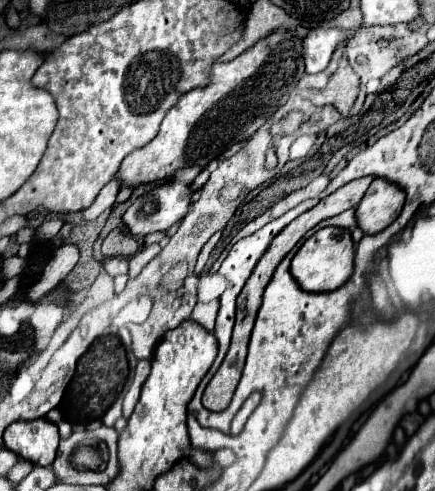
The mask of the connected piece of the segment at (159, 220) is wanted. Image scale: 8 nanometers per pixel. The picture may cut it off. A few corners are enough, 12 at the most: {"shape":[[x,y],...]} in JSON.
{"shape":[[162,183],[124,213],[132,235],[168,231],[192,205],[192,187]]}

